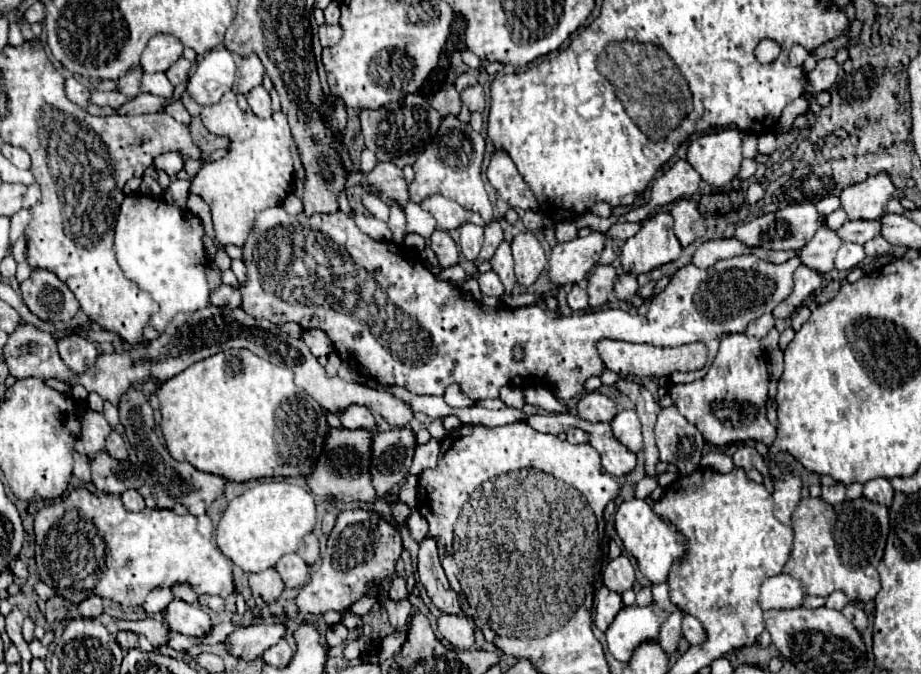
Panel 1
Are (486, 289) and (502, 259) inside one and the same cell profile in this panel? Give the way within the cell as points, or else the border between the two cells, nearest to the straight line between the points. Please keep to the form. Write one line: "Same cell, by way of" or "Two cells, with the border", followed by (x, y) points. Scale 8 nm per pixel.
Two cells, with the border (492, 270), (495, 271), (495, 273), (497, 273), (497, 275), (499, 275), (499, 277), (501, 278), (501, 281), (505, 286), (505, 294)

